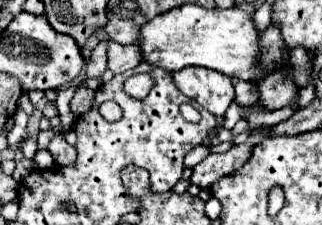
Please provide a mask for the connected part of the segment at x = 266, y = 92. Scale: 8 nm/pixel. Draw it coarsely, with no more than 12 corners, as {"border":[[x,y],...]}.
{"border":[[290,76],[260,80],[266,110],[284,108],[298,94]]}

